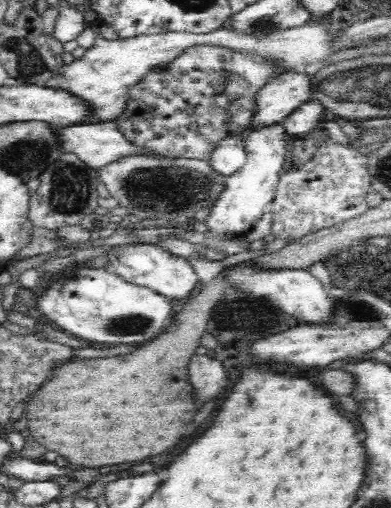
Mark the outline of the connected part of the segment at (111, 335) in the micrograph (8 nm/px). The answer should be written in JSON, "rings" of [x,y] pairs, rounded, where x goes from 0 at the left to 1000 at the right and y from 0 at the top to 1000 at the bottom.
{"rings":[[[199,528],[189,547],[151,547],[110,575],[97,602],[100,610],[159,652],[197,667],[251,673],[258,681],[304,677],[366,681],[409,663],[440,636],[440,624],[435,624],[440,594],[430,587],[394,575],[386,567],[332,559],[297,535],[271,530]]]}

